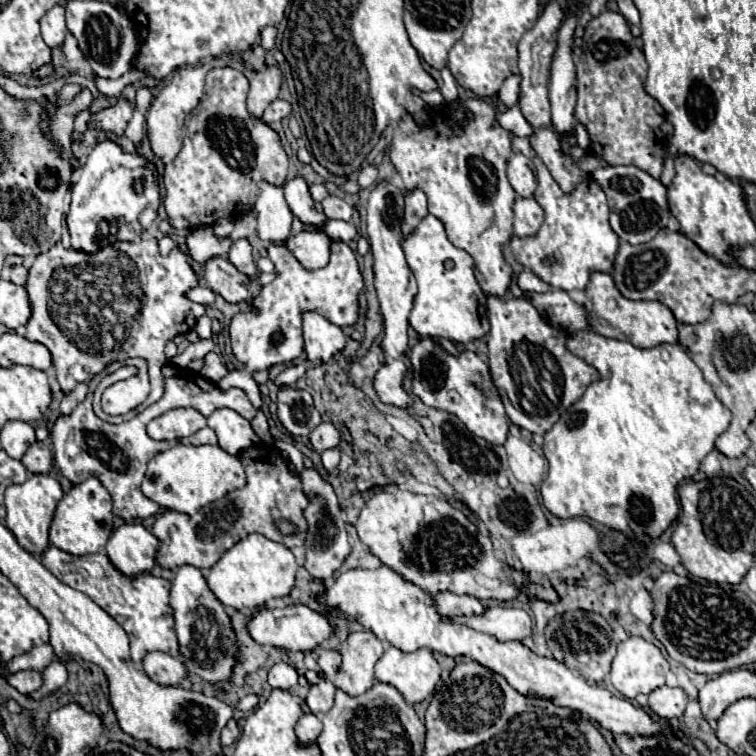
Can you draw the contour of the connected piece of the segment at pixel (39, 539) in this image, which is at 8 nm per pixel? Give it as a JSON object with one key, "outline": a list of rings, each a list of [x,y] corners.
{"outline":[[[29,475],[25,483],[19,485],[9,485],[5,489],[5,507],[7,507],[7,519],[5,525],[11,529],[19,545],[27,551],[37,551],[41,553],[49,545],[49,525],[53,519],[53,511],[57,503],[61,501],[63,491],[59,481],[53,475]]]}

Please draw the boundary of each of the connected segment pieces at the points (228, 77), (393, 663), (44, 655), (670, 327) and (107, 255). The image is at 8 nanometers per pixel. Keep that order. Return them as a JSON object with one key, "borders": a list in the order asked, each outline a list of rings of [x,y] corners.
{"borders":[[[[223,67],[223,69],[211,69],[207,73],[207,81],[205,81],[205,93],[197,105],[197,109],[193,109],[193,113],[189,113],[189,117],[185,119],[185,125],[183,125],[183,149],[177,153],[177,157],[165,167],[165,175],[163,175],[163,183],[165,183],[165,207],[167,207],[167,215],[169,215],[169,221],[171,225],[177,229],[177,231],[191,231],[195,227],[209,227],[213,225],[217,219],[221,217],[231,217],[231,219],[237,219],[241,217],[253,203],[255,203],[255,197],[257,197],[257,183],[259,181],[269,181],[273,185],[283,185],[287,181],[287,167],[289,167],[289,161],[287,161],[287,153],[281,145],[281,139],[277,135],[277,131],[273,131],[267,123],[263,123],[261,119],[253,117],[249,111],[247,111],[247,77],[235,69],[229,69],[229,67]]],[[[387,647],[375,665],[375,675],[379,681],[397,687],[405,701],[415,705],[435,691],[441,667],[429,649],[405,653],[397,647]]],[[[49,643],[45,645],[39,645],[39,647],[33,647],[29,653],[25,655],[17,655],[13,657],[11,661],[7,661],[3,667],[3,673],[5,675],[11,675],[11,673],[17,673],[17,671],[25,671],[25,669],[31,669],[31,671],[43,671],[51,661],[55,659],[55,653],[53,653],[53,647]]],[[[593,273],[585,287],[585,309],[589,313],[591,329],[603,337],[629,341],[635,347],[657,347],[663,343],[677,343],[677,321],[673,313],[659,301],[629,301],[617,291],[609,273]]],[[[141,239],[139,243],[117,241],[109,245],[105,253],[101,251],[101,255],[99,251],[91,255],[75,249],[65,249],[61,243],[57,243],[47,253],[39,255],[29,269],[25,289],[31,301],[31,317],[25,325],[25,337],[29,341],[43,343],[49,349],[49,353],[53,355],[53,365],[57,369],[57,381],[65,393],[69,393],[79,381],[89,381],[93,375],[103,371],[105,365],[121,361],[125,357],[143,357],[147,361],[149,373],[155,375],[161,373],[161,367],[167,359],[163,353],[165,343],[179,333],[187,333],[189,325],[193,329],[197,319],[207,313],[205,305],[193,303],[185,295],[197,283],[199,277],[191,269],[187,253],[175,247],[169,255],[159,257],[157,239]]]]}

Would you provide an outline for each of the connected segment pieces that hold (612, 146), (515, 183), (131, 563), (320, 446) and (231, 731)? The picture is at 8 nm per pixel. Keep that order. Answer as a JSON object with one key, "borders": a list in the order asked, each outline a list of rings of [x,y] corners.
{"borders":[[[[603,11],[589,21],[583,41],[583,54],[575,61],[575,119],[591,137],[589,153],[609,165],[635,165],[659,179],[665,157],[665,137],[659,127],[665,121],[665,111],[643,89],[647,61],[643,51],[635,45],[629,23],[621,13]]],[[[513,153],[507,161],[507,179],[521,197],[533,197],[537,189],[537,179],[529,163],[531,161],[523,153]]],[[[125,523],[117,527],[107,543],[111,563],[125,575],[149,573],[155,565],[157,537],[139,523]]],[[[321,423],[317,425],[317,429],[313,429],[313,433],[309,433],[311,445],[315,451],[325,451],[331,447],[337,447],[341,441],[341,433],[331,425],[331,423]]],[[[231,719],[231,721],[225,725],[225,729],[221,729],[221,743],[223,743],[223,745],[231,745],[231,743],[237,741],[237,737],[239,737],[239,727],[237,727],[235,719]]]]}

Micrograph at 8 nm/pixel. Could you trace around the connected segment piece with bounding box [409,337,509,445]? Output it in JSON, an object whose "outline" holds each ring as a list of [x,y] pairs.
{"outline":[[[419,339],[409,349],[411,361],[411,375],[413,375],[413,389],[411,393],[417,395],[427,407],[443,409],[459,417],[459,421],[477,437],[493,445],[503,445],[509,433],[509,419],[503,407],[503,401],[491,381],[487,361],[473,353],[461,351],[459,355],[451,355],[443,349],[443,345],[435,339]]]}

